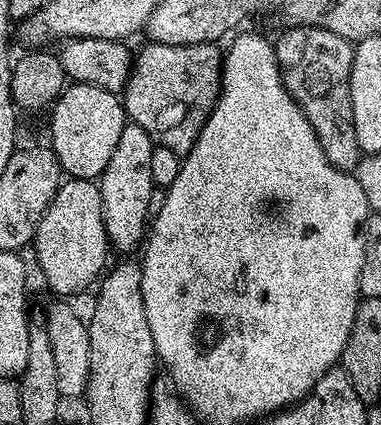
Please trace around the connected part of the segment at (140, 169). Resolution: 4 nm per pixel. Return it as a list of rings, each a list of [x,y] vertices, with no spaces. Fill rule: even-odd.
[[[127,123],[123,127],[123,135],[119,135],[119,143],[111,155],[111,163],[101,173],[99,184],[101,187],[101,202],[103,203],[103,219],[105,220],[105,234],[109,237],[109,244],[121,255],[129,255],[133,248],[140,246],[147,236],[147,226],[150,224],[149,204],[154,183],[151,179],[151,151],[153,140],[143,131],[143,127]]]

